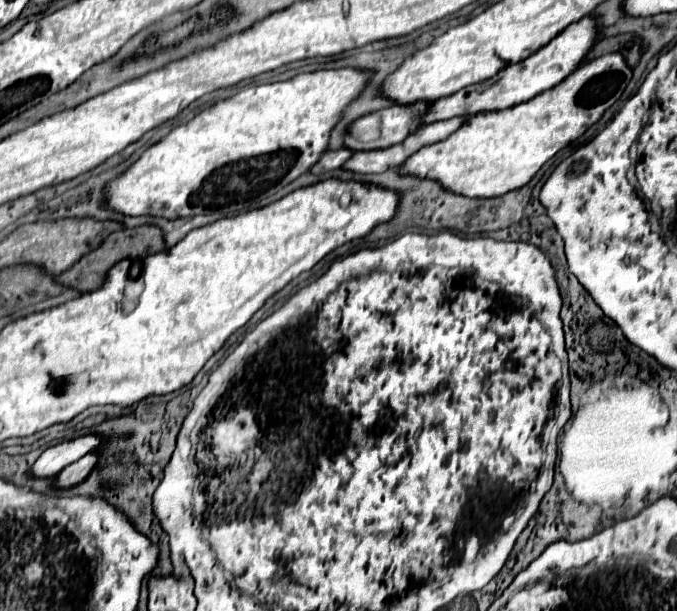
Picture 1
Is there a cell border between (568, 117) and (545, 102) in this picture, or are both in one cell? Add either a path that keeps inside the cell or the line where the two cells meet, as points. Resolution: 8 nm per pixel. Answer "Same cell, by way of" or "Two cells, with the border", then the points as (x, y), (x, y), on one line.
Same cell, by way of (563, 119)

